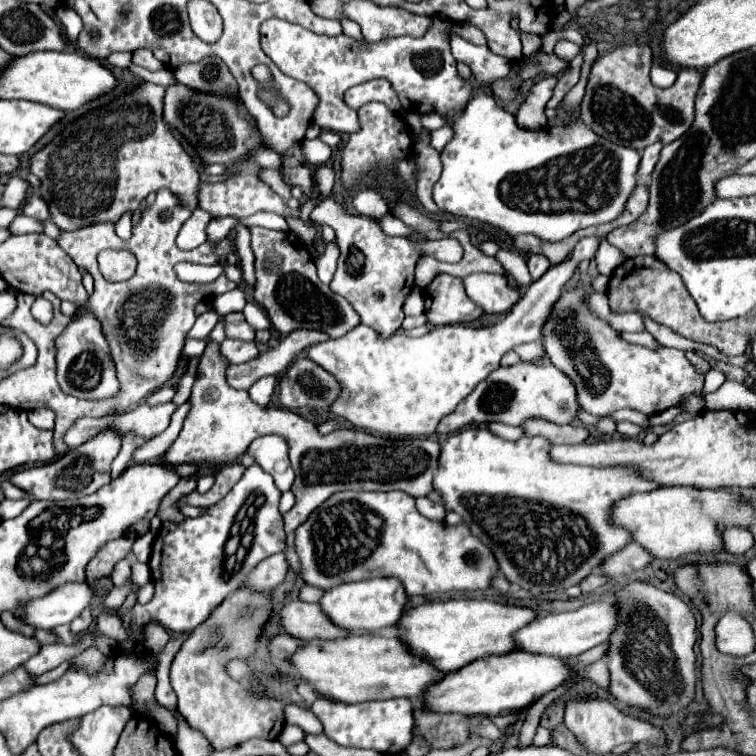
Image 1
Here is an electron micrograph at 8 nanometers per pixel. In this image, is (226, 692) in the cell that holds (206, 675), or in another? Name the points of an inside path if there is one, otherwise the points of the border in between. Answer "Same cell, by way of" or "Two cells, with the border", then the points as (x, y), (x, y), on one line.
Same cell, by way of (222, 678)

